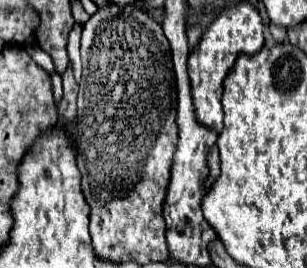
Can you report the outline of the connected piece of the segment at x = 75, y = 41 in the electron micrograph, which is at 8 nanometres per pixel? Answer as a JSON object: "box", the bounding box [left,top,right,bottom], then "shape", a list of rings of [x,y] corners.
{"box":[68,24,82,82],"shape":[[[74,24],[72,32],[70,32],[70,38],[68,38],[68,58],[70,58],[72,70],[74,70],[76,82],[80,82],[80,76],[82,76],[82,64],[80,64],[80,32],[82,32],[82,26],[80,24]]]}

